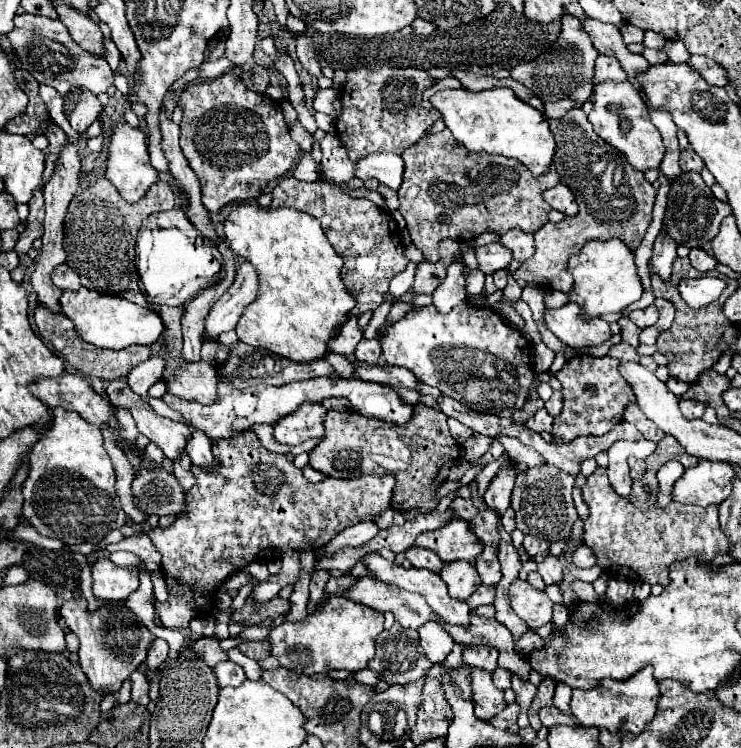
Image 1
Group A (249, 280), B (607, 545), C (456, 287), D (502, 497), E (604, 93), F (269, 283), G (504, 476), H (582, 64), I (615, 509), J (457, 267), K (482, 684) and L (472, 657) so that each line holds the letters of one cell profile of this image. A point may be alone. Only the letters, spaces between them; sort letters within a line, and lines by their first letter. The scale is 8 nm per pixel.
A
B I
C J
D G
E
F
H
K
L

